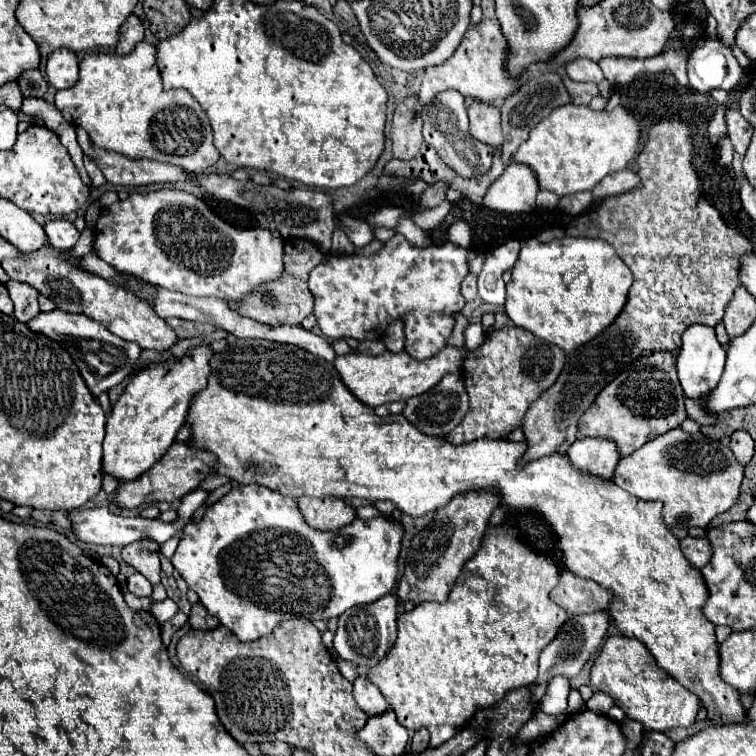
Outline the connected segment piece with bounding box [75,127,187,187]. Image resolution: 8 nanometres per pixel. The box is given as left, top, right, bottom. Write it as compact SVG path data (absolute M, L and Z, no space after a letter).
M81 127L75 129L83 153L101 165L105 179L113 185L137 187L149 183L175 183L175 181L183 181L187 175L183 173L183 169L175 169L175 165L163 165L151 159L129 159L121 153L99 149L91 143L89 135Z

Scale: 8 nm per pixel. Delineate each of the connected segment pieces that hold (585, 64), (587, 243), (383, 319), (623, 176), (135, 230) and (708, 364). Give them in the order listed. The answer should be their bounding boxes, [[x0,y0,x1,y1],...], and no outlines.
[[565,59,603,83],[505,237,631,353],[309,233,467,361],[593,169,639,199],[95,189,283,301],[677,325,725,399]]

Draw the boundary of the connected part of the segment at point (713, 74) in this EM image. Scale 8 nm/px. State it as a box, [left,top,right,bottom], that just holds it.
[687,39,745,93]

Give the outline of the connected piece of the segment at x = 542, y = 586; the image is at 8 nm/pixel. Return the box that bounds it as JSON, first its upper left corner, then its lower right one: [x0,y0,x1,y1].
[367,527,567,747]

